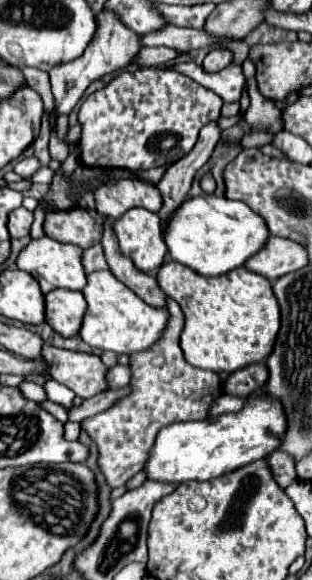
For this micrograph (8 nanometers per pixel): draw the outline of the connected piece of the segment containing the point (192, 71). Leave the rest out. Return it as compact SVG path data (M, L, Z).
M184 61L184 63L170 63L166 65L168 69L174 69L190 79L194 79L196 83L204 85L206 89L212 89L216 95L220 95L224 101L238 101L242 87L246 83L242 67L236 63L230 63L228 67L224 67L222 71L210 73L204 71L202 65L196 65L194 61Z

